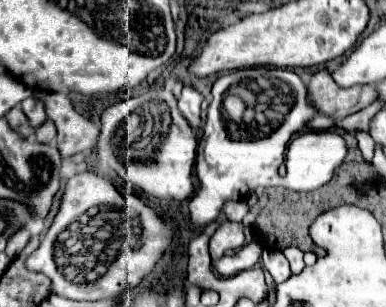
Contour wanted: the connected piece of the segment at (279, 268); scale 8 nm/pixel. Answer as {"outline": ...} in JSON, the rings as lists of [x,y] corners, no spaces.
{"outline":[[[264,249],[262,251],[262,263],[264,263],[264,267],[268,269],[268,273],[272,275],[272,279],[276,283],[282,283],[290,277],[290,265],[288,265],[288,259],[284,257],[282,251]]]}

